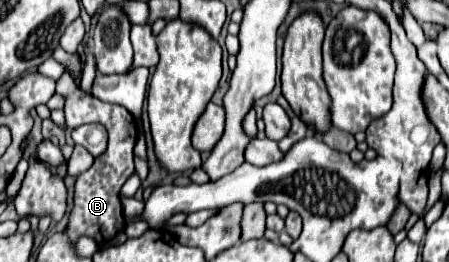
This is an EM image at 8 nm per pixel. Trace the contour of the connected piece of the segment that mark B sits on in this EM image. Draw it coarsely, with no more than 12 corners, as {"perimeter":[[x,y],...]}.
{"perimeter":[[66,73],[66,125],[102,123],[108,149],[76,181],[68,237],[98,245],[124,225],[136,123]]}

